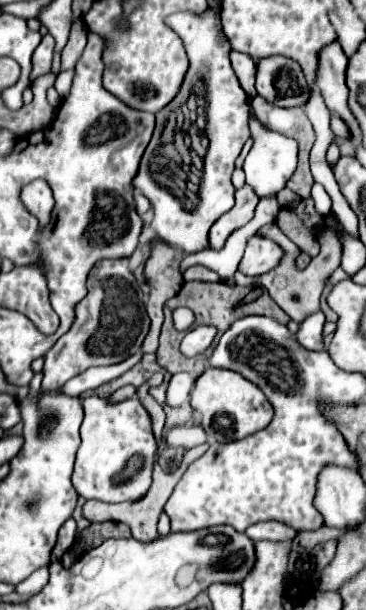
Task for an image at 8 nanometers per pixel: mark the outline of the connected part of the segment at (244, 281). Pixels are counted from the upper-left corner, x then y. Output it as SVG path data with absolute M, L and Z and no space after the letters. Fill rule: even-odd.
M270 223L257 232L258 235L268 237L272 236L272 240L283 249L284 255L278 266L274 267L272 271L264 273L264 275L258 275L258 277L248 277L240 271L236 271L234 279L238 285L262 285L264 289L268 289L268 293L296 323L302 323L308 315L316 313L320 309L320 297L322 297L322 291L324 291L324 285L328 281L328 277L340 267L340 257L342 257L342 245L338 241L336 233L332 229L324 229L320 233L320 253L318 257L314 257L310 261L310 265L304 270L296 268L295 259L301 253L300 249L289 240L279 229L276 223Z

